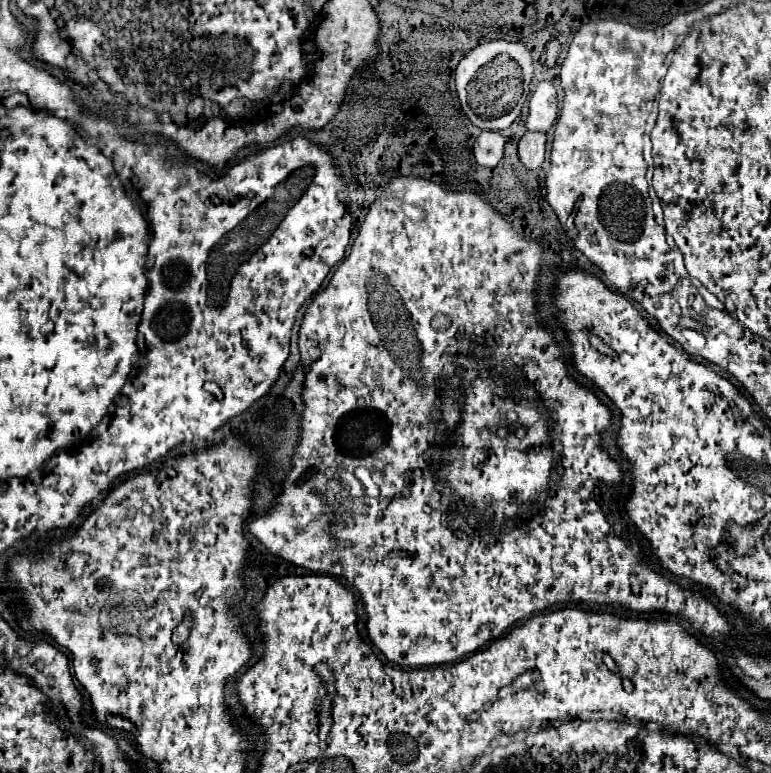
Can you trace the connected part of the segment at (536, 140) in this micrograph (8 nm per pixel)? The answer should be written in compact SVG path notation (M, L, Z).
M530 133L520 139L518 143L518 157L526 169L538 169L544 163L546 155L546 133Z

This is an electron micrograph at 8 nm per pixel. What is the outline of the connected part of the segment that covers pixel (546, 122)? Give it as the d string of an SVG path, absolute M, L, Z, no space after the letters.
M550 81L536 85L530 101L530 111L526 117L526 129L530 131L548 131L558 117L558 95Z

